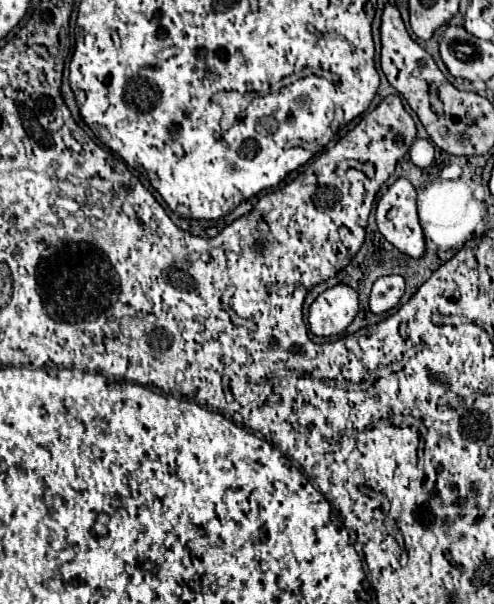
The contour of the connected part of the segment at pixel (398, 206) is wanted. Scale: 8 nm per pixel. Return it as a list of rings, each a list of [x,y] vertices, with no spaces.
[[[398,179],[388,187],[376,205],[380,233],[402,253],[422,257],[424,233],[416,213],[416,191],[408,179]]]

